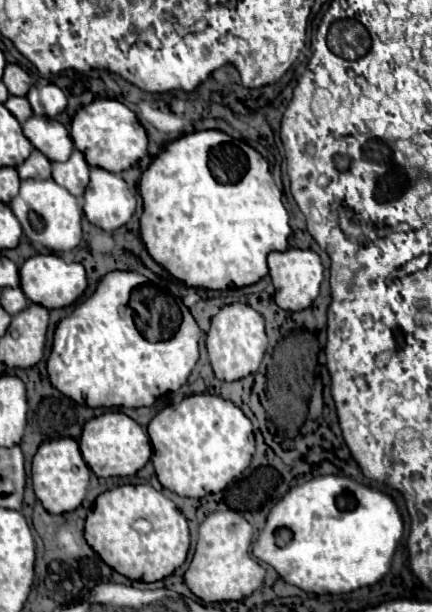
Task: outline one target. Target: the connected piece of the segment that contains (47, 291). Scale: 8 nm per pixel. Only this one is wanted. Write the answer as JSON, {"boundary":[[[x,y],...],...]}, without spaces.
{"boundary":[[[34,255],[20,267],[20,285],[32,303],[46,309],[58,309],[72,305],[86,291],[86,271],[80,263],[66,263],[58,255]]]}

